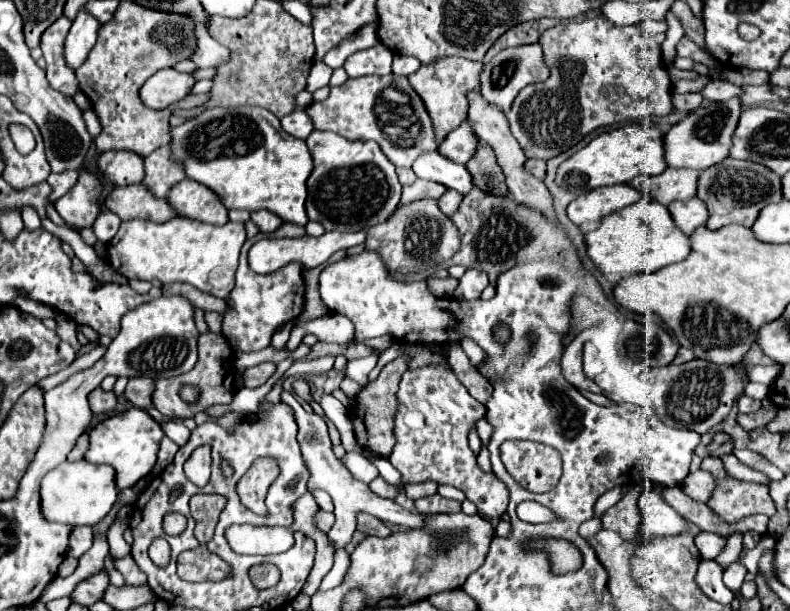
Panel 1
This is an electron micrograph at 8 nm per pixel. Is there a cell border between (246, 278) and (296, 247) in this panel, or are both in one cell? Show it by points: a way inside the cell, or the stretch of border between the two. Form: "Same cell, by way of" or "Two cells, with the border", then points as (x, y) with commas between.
Two cells, with the border (267, 236), (255, 242), (249, 250), (248, 263), (249, 268), (252, 268), (253, 272), (268, 274), (290, 263), (298, 263), (303, 270)

